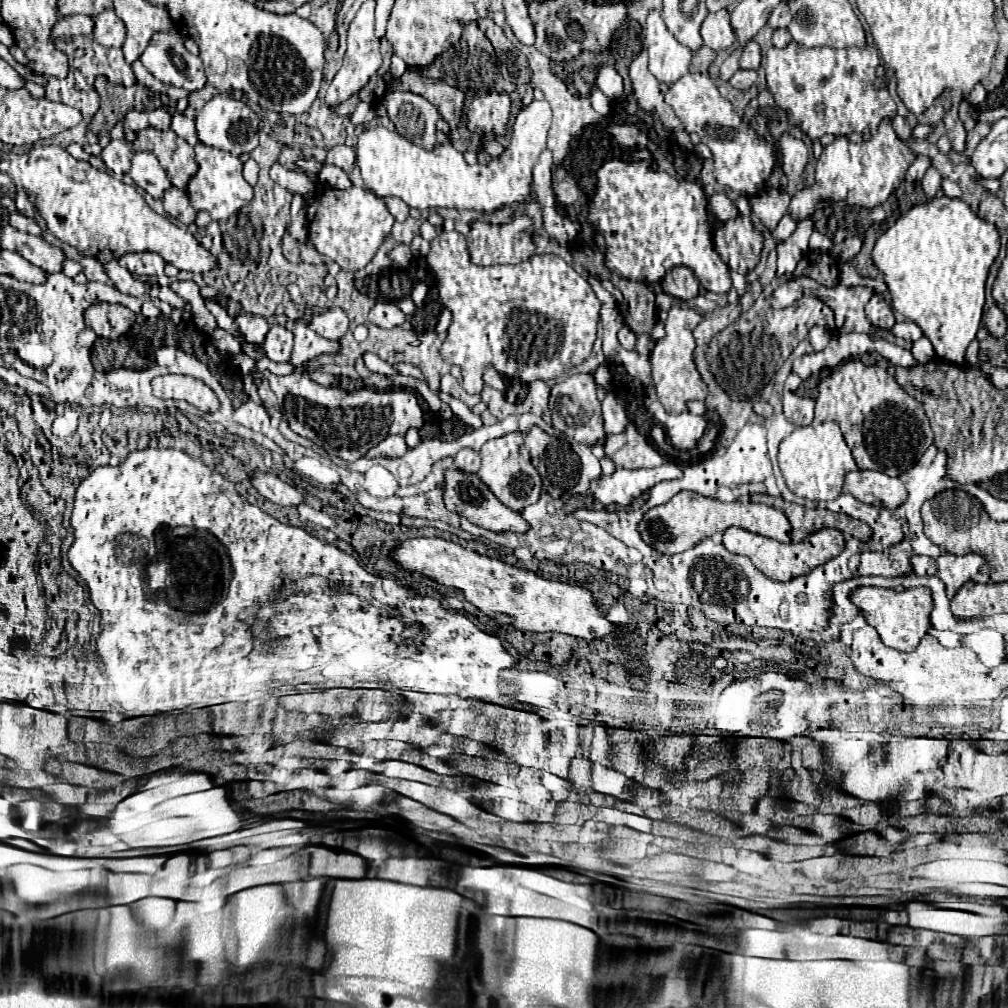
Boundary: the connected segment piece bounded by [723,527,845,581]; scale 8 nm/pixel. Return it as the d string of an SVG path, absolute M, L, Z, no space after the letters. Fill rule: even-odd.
M729 527L723 533L723 545L731 553L749 557L753 561L753 565L761 573L765 573L769 579L773 579L773 581L791 581L793 577L807 575L815 567L819 567L819 565L827 563L829 559L837 557L845 549L845 539L843 539L843 533L837 531L837 529L821 529L817 533L811 533L801 543L779 543L775 539L769 539L769 537L763 537L763 535L755 535L751 531L741 529L741 527Z

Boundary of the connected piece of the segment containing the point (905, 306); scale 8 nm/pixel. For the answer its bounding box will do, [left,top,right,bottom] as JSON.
[873,195,997,367]

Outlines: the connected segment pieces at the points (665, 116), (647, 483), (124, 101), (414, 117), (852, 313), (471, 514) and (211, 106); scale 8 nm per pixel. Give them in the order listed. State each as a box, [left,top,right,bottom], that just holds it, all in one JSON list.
[[629,49,683,133],[591,461,683,505],[89,76,161,137],[385,91,439,149],[817,285,873,333],[445,469,529,533],[197,95,259,157]]

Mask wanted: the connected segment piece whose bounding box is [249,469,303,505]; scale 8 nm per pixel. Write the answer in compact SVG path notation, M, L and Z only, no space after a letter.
M259 469L251 471L249 475L251 485L269 501L277 503L277 505L299 505L303 503L303 495L291 487L289 483L281 481L279 475L275 473L263 473Z

